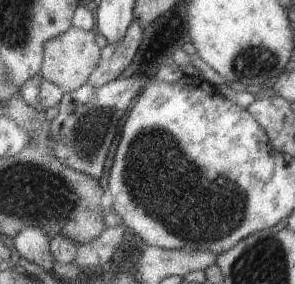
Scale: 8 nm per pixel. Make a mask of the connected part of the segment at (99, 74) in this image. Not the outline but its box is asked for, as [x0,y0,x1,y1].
[87,20,143,86]

